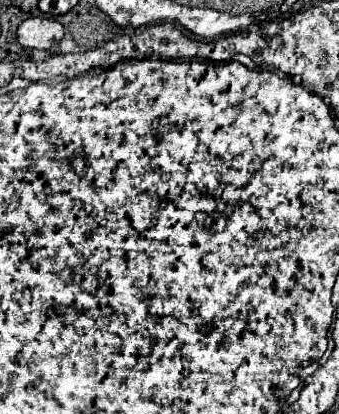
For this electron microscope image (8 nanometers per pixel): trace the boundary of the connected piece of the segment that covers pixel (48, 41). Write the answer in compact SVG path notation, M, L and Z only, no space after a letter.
M27 18L17 28L17 42L27 48L49 50L63 38L63 24L53 18Z

